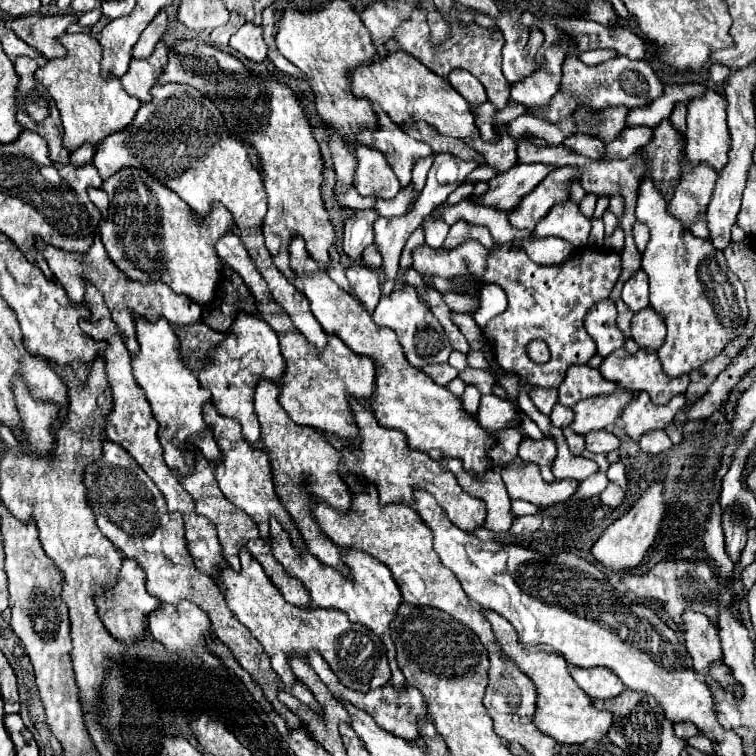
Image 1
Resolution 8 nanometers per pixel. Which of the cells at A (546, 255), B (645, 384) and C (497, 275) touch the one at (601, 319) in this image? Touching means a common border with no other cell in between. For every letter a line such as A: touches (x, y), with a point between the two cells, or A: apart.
A: apart
B: touches (613, 351)
C: touches (584, 324)

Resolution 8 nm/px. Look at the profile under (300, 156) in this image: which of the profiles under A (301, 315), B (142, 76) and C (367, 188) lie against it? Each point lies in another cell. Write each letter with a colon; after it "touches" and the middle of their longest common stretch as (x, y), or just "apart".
A: touches (210, 99)
B: touches (164, 66)
C: apart

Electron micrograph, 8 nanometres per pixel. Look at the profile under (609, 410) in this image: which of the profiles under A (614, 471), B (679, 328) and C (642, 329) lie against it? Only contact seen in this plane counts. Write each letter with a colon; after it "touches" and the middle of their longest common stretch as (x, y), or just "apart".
A: apart
B: apart
C: apart

